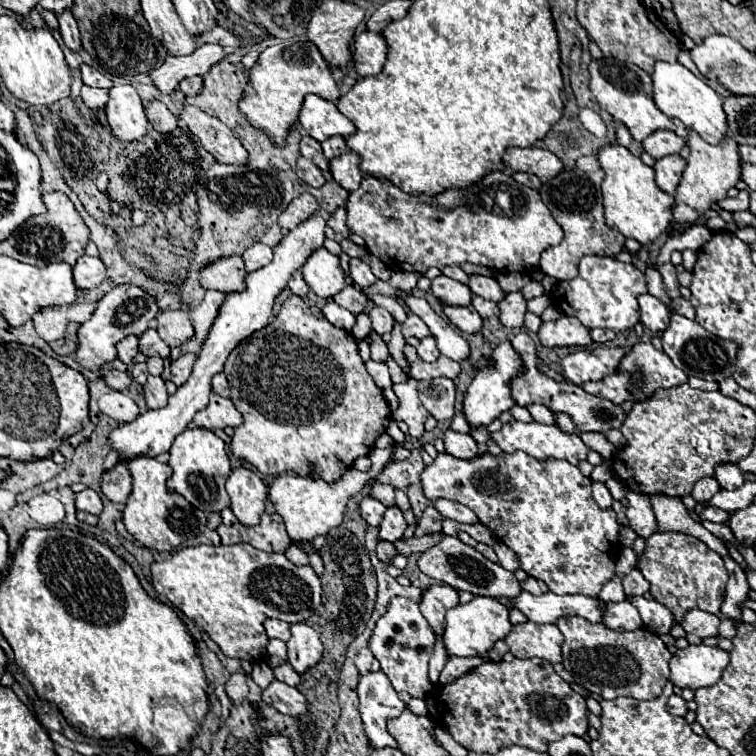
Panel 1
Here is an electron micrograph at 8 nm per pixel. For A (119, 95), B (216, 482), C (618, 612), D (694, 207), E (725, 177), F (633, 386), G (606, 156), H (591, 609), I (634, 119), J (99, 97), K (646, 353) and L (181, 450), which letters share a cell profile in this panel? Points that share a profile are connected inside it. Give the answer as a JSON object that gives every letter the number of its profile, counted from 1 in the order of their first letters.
{"A":1,"B":2,"C":3,"D":4,"E":4,"F":5,"G":6,"H":7,"I":8,"J":9,"K":5,"L":2}

